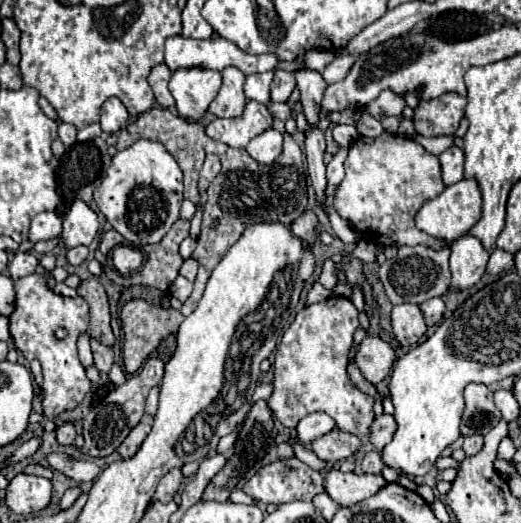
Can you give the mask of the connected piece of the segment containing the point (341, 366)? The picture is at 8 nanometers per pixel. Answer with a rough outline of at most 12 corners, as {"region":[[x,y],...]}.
{"region":[[332,295],[296,313],[268,407],[370,435],[374,397],[346,373],[360,321]]}

